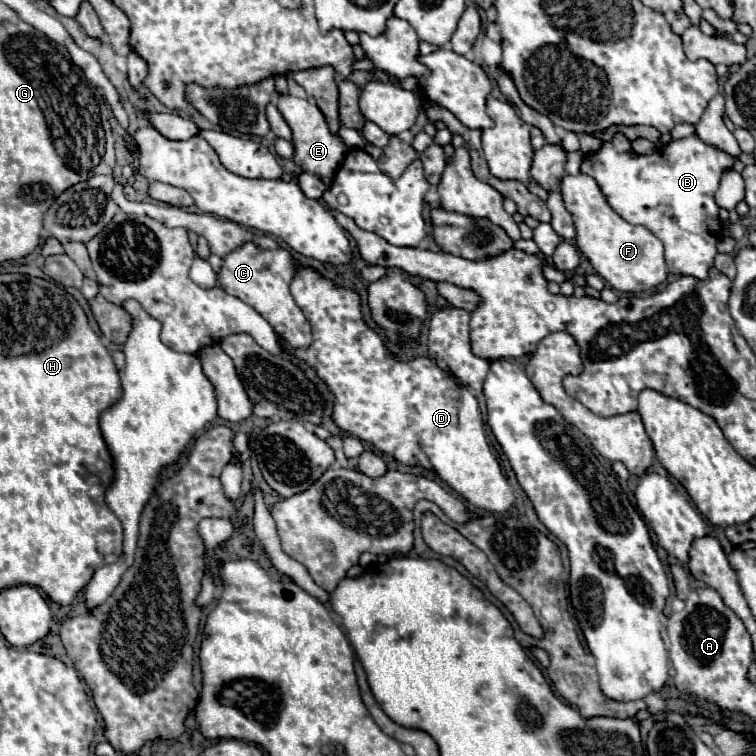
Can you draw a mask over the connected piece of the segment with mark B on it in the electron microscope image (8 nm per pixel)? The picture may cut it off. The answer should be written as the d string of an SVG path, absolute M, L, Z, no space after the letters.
M617 133L613 141L603 143L603 147L595 153L585 155L581 163L581 173L591 175L601 187L611 209L623 217L631 225L643 225L649 229L663 245L665 245L665 265L673 275L691 275L697 279L707 279L709 269L713 267L713 259L717 255L717 241L721 235L719 207L713 199L721 175L733 167L733 157L721 149L705 145L697 135L687 139L671 141L669 145L657 149L653 155L637 155L631 157L631 143L623 133Z

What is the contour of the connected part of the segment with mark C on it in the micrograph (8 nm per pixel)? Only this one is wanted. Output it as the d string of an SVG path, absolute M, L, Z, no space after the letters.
M245 243L223 259L223 269L217 273L217 285L223 287L229 295L235 295L251 305L291 347L309 347L311 325L289 293L289 283L293 275L293 255L287 249L279 247L273 251L261 251L253 243Z

